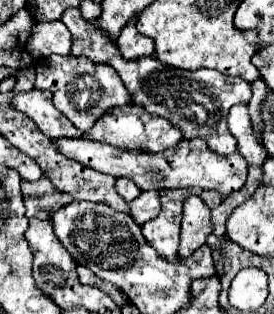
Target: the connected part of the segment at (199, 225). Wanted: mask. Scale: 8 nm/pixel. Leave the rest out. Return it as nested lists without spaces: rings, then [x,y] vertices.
[[[191,195],[183,203],[183,221],[181,221],[181,243],[179,257],[189,257],[197,247],[201,247],[211,233],[209,207],[201,201],[201,197]]]

